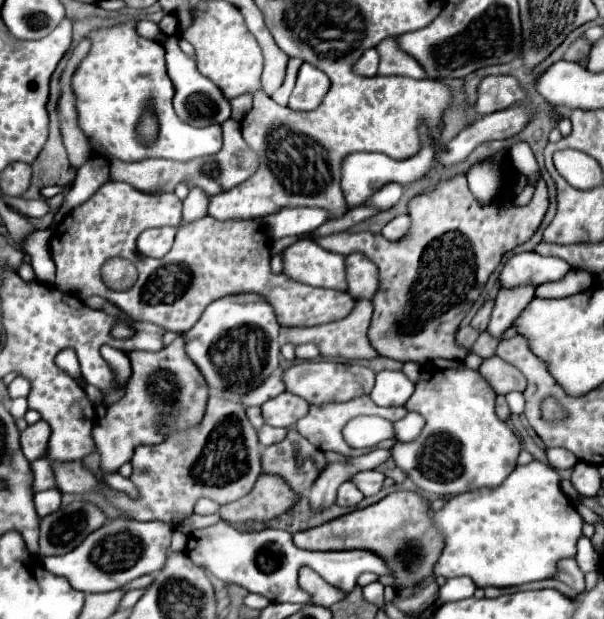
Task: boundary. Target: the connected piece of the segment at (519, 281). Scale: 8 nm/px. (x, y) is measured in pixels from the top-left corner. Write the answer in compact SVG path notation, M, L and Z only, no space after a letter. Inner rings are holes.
M521 252L509 258L505 268L499 274L501 288L517 288L517 286L541 286L545 282L561 280L571 270L569 264L561 258L539 256L535 252Z

